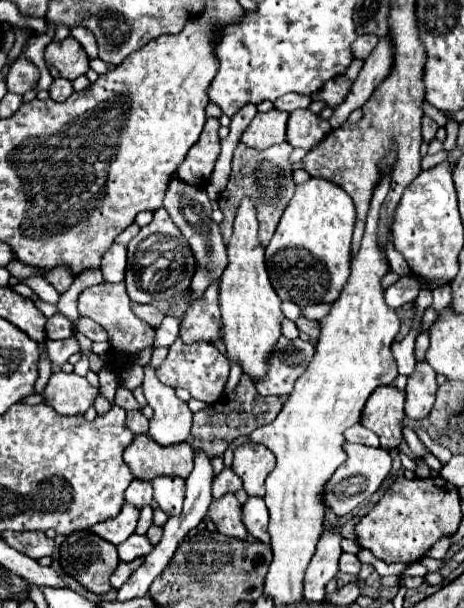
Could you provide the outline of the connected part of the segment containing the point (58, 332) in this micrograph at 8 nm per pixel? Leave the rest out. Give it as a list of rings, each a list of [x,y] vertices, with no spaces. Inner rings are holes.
[[[55,313],[51,319],[47,319],[45,333],[47,333],[47,339],[49,339],[49,341],[57,341],[57,339],[69,339],[69,337],[73,335],[69,319],[67,319],[65,315],[61,315],[61,313]]]

